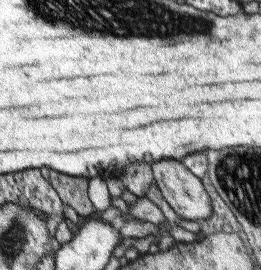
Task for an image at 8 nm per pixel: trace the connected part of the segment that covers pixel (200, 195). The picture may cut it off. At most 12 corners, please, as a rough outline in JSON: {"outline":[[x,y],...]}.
{"outline":[[179,161],[152,172],[165,201],[181,218],[212,214],[212,199]]}

